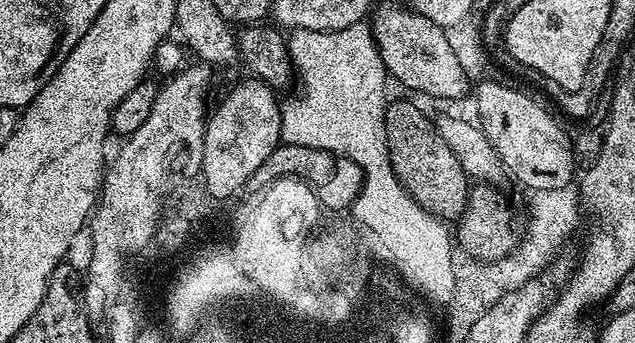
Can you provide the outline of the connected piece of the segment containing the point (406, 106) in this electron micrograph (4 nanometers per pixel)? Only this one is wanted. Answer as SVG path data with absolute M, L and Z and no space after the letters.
M391 100L386 107L386 145L390 149L392 171L396 171L396 179L406 188L408 195L412 195L412 199L416 199L416 203L433 217L441 217L447 223L457 222L466 211L472 185L456 155L452 155L452 147L448 147L438 134L437 124L433 120L430 122L412 102Z

